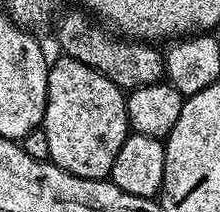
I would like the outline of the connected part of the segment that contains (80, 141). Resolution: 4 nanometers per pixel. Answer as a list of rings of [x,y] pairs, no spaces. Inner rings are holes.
[[[60,57],[48,69],[48,100],[42,130],[50,144],[48,159],[83,179],[108,179],[114,157],[130,134],[128,101],[114,81],[82,61]]]

